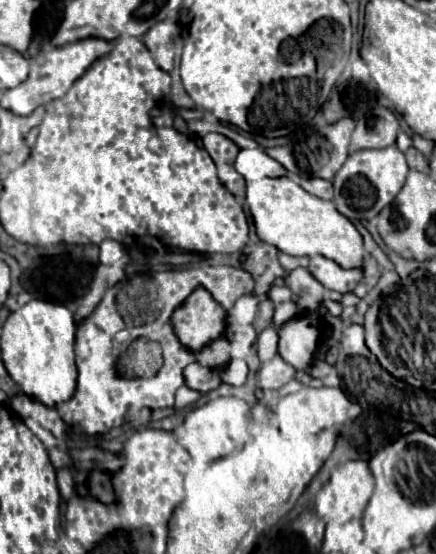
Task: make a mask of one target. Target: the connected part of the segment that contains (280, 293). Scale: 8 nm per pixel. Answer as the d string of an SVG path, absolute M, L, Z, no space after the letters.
M273 285L270 288L270 299L276 303L285 302L289 299L297 302L298 297L291 290L289 290L289 287L287 286L281 287Z

